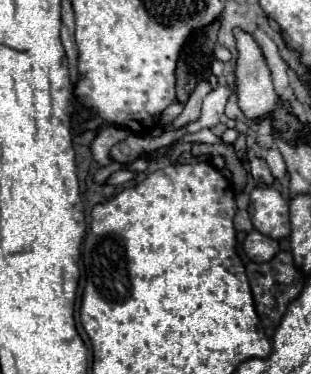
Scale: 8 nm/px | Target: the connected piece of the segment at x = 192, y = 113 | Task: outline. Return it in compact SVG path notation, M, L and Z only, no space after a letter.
M208 81L198 83L198 87L192 91L188 103L184 105L184 111L180 113L180 117L172 121L172 129L182 129L182 127L186 127L188 123L198 121L198 117L200 117L200 107L202 107L202 99L204 99L204 95L210 93L210 91L212 91L212 87L210 87Z

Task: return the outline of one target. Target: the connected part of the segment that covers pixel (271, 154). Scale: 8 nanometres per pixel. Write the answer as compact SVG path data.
M270 149L270 151L268 151L268 155L266 155L266 163L268 163L268 167L270 167L270 171L272 171L272 175L274 175L276 179L280 179L280 177L286 175L284 157L280 155L278 149Z

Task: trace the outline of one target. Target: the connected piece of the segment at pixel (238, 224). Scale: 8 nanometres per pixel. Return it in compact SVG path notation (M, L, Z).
M238 211L236 217L234 217L234 227L236 231L252 231L252 223L250 223L250 217L246 211Z

